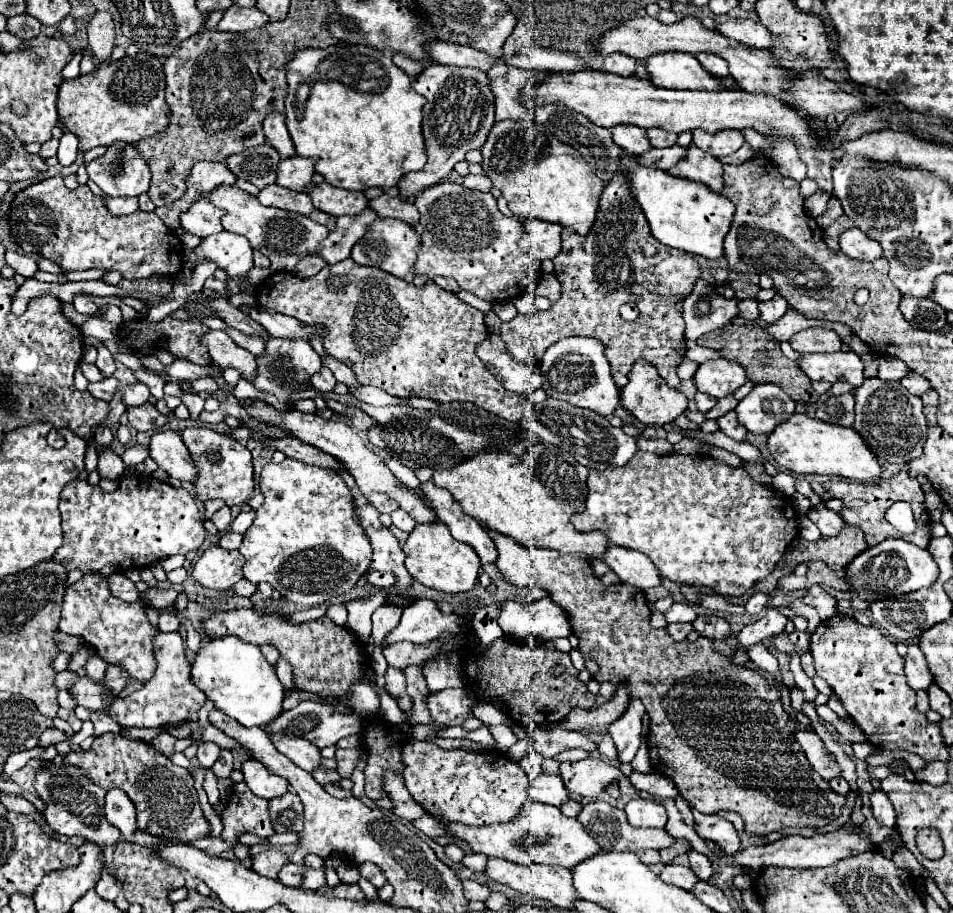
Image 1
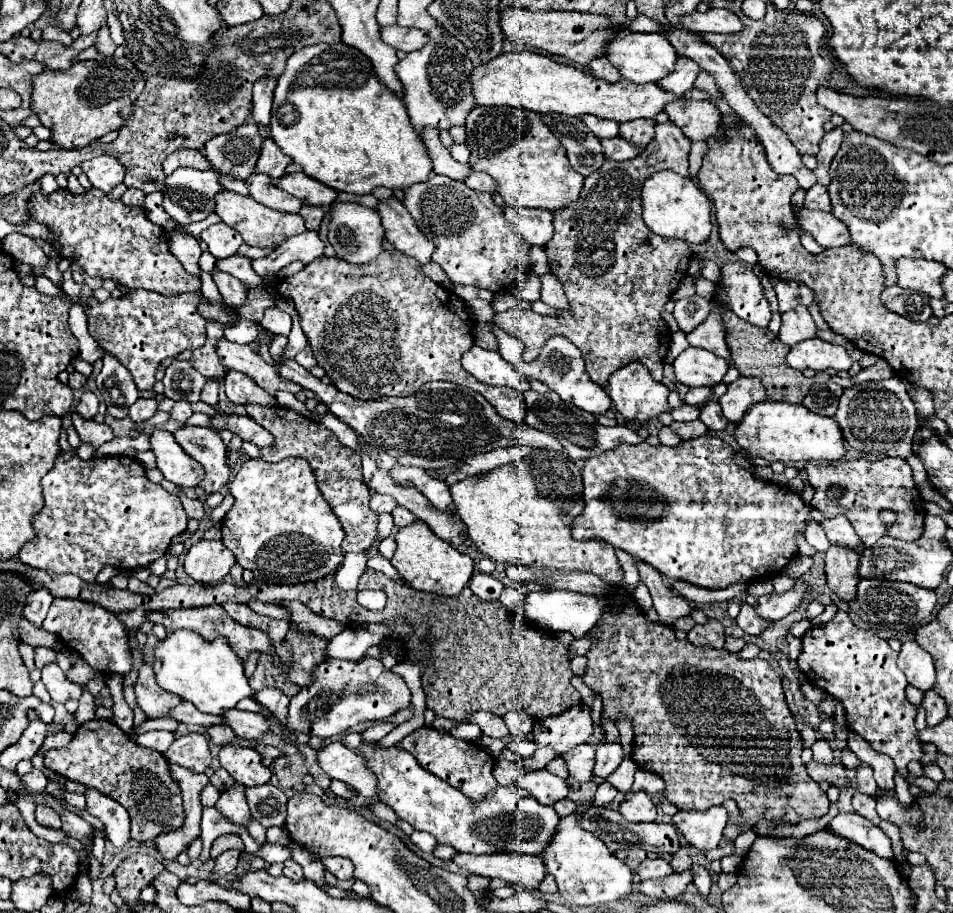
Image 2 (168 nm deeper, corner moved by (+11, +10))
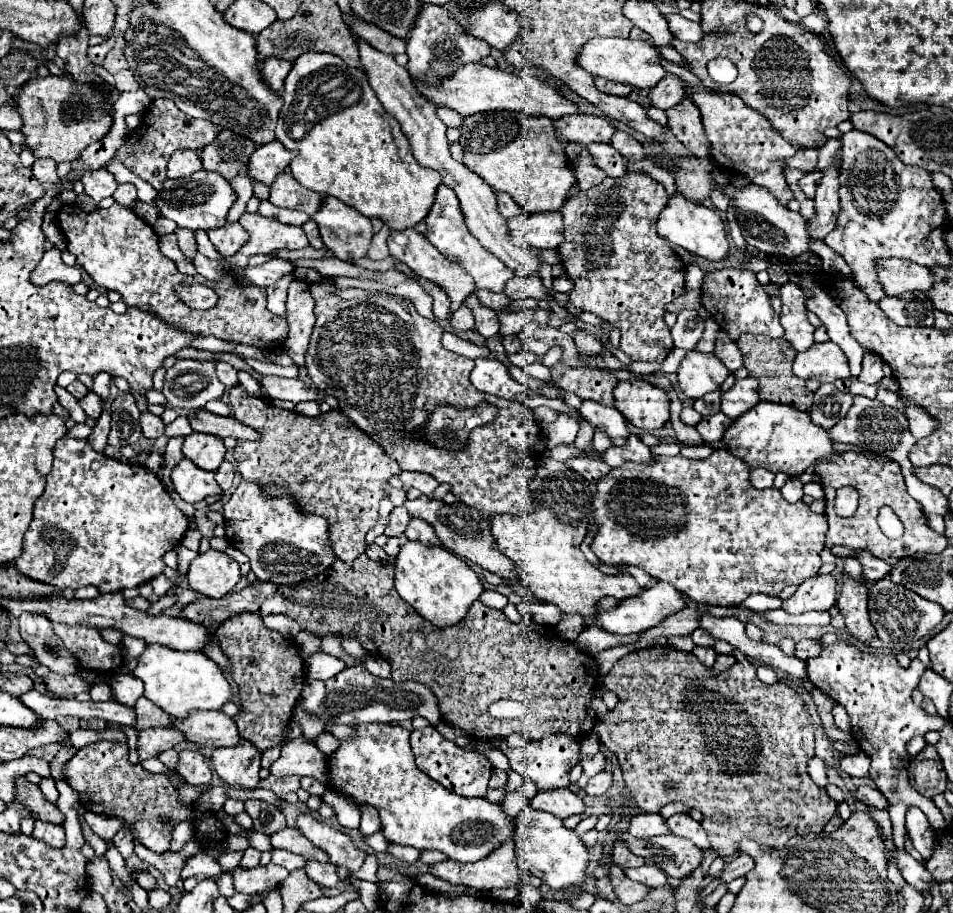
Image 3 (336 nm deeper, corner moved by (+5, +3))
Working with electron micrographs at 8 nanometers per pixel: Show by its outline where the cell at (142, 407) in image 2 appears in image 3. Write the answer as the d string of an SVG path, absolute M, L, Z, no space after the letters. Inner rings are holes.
M150 411L140 415L140 427L142 427L142 435L146 439L156 439L160 435L164 435L164 423L160 417L152 415Z

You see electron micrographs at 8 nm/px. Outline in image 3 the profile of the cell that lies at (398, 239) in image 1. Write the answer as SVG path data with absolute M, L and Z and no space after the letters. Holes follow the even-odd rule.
M324 197L322 207L312 215L324 245L342 261L366 255L372 241L372 223L362 213L334 197Z

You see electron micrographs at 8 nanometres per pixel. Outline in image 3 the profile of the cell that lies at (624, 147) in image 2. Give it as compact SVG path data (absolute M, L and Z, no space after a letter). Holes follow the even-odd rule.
M590 143L588 151L592 155L592 163L600 167L608 177L620 177L626 173L626 159L618 155L610 143Z

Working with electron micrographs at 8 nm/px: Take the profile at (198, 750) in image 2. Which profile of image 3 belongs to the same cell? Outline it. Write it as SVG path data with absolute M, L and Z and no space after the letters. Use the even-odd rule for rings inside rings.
M196 749L180 751L178 773L190 785L208 785L212 779L212 769L210 769L208 761Z

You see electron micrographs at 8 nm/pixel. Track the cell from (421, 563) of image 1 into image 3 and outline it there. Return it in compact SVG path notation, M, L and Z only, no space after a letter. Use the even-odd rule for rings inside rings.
M408 541L396 557L394 587L398 595L434 627L450 627L460 623L470 605L484 591L480 577L468 567L468 563L444 547L424 547L422 543Z

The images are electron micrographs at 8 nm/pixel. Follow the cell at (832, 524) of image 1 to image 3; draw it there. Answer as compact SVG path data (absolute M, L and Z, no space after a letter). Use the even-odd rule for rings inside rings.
M858 551L856 559L860 561L860 565L864 567L864 575L868 581L880 581L880 579L886 579L890 575L890 565L884 563L882 559L876 559L874 555L866 553L866 551Z

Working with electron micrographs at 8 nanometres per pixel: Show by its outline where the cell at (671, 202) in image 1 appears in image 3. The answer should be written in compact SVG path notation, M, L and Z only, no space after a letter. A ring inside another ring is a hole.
M678 193L672 199L668 199L668 205L660 213L658 235L672 241L678 247L684 247L688 253L708 261L724 261L730 253L724 221L720 219L720 215L714 209L696 205Z

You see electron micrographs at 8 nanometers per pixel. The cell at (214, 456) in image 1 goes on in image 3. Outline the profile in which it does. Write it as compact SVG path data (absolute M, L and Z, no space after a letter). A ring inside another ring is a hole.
M192 433L184 437L182 453L186 459L196 463L204 471L216 471L224 461L224 443L220 437L206 433Z

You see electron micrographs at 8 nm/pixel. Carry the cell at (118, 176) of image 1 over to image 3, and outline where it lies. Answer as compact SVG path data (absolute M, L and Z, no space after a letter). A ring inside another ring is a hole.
M104 167L96 169L96 171L88 171L80 181L84 183L84 193L88 197L92 197L94 201L102 201L106 197L112 197L114 191L118 189L114 175L108 173Z

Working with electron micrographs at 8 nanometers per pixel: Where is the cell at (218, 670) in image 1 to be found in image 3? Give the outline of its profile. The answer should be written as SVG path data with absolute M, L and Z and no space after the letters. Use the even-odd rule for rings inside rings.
M146 645L130 675L142 679L144 697L174 719L184 719L192 709L220 709L232 695L230 683L218 665L198 651L172 651L162 645Z

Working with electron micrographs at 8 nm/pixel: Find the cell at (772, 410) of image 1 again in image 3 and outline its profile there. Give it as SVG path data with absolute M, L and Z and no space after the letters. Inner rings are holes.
M754 377L736 379L736 383L728 391L722 391L722 397L720 397L722 413L730 419L740 417L748 409L752 409L758 401L760 401L758 399L758 381Z

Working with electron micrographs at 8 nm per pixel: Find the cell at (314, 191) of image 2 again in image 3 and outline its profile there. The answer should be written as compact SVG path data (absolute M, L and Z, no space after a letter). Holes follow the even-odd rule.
M288 171L280 173L274 183L270 185L270 197L268 201L276 207L284 209L298 209L308 215L314 215L314 211L320 209L322 197L306 187L302 187Z

